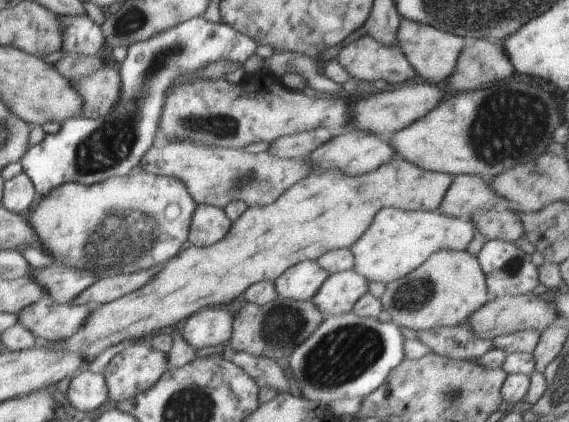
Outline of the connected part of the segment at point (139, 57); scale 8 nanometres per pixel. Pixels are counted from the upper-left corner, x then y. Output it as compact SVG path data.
M195 17L179 23L175 28L160 32L146 41L133 43L127 49L127 56L119 64L120 95L117 104L98 119L77 116L65 119L60 123L57 133L47 133L44 139L36 145L30 146L22 156L23 172L29 176L37 195L44 197L51 190L65 183L80 182L92 185L103 182L111 177L125 176L140 164L143 155L151 148L156 134L159 132L160 118L166 96L181 79L197 74L206 67L216 65L222 61L239 64L239 69L249 56L254 54L259 46L252 38L237 32L232 26L221 21L207 21L203 17Z

